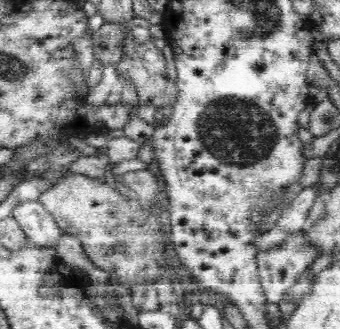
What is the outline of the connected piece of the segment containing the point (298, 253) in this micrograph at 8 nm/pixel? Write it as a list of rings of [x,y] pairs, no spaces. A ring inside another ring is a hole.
[[[303,229],[288,235],[284,242],[274,245],[272,248],[258,251],[258,271],[259,281],[263,285],[268,302],[279,304],[284,299],[284,294],[290,286],[296,284],[296,280],[300,278],[302,272],[306,272],[312,265],[313,250],[305,246],[305,234]]]

